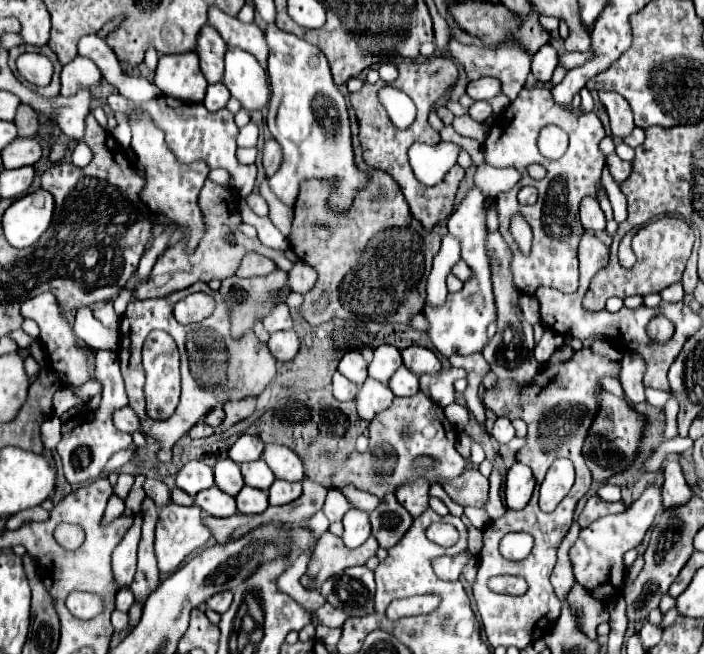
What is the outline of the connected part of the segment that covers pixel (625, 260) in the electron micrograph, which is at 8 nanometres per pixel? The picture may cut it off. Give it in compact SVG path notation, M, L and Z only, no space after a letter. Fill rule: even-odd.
M630 231L624 236L624 239L620 241L620 249L618 249L618 259L620 259L620 265L622 267L632 267L634 265L634 251L630 247L630 241L634 237L634 231Z

